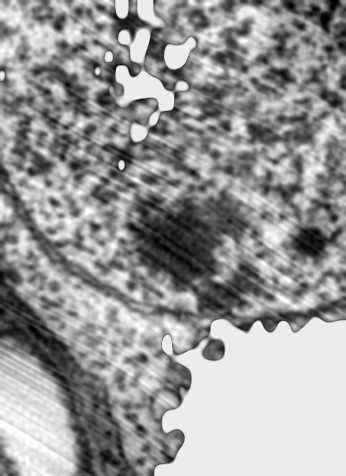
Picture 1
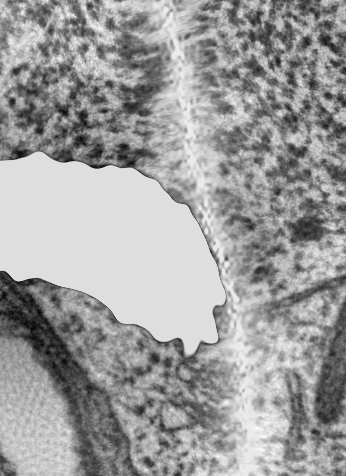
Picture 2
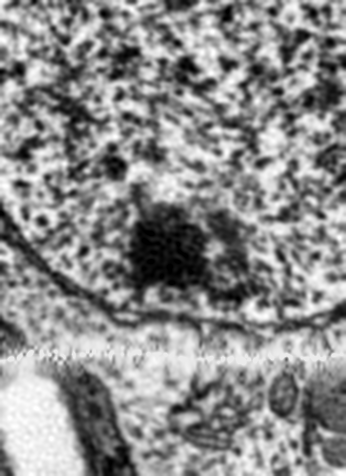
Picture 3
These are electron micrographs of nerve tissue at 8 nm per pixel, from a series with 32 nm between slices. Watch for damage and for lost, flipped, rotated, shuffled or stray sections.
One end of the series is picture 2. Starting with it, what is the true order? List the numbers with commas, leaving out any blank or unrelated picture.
2, 1, 3

